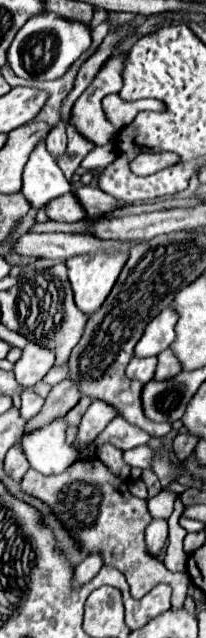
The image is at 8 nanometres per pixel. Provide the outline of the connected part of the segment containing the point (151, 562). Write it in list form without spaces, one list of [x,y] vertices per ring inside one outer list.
[[[96,456],[88,458],[86,462],[76,460],[68,470],[58,476],[44,476],[30,468],[22,478],[22,488],[28,494],[44,500],[66,524],[66,528],[74,536],[78,536],[84,550],[100,552],[104,564],[118,568],[130,584],[132,598],[142,598],[156,584],[164,582],[170,584],[174,592],[172,609],[184,606],[190,578],[186,574],[172,574],[158,558],[154,558],[146,550],[144,530],[152,520],[146,508],[146,500],[132,496],[128,490],[128,480],[114,476],[102,460],[98,460]]]

